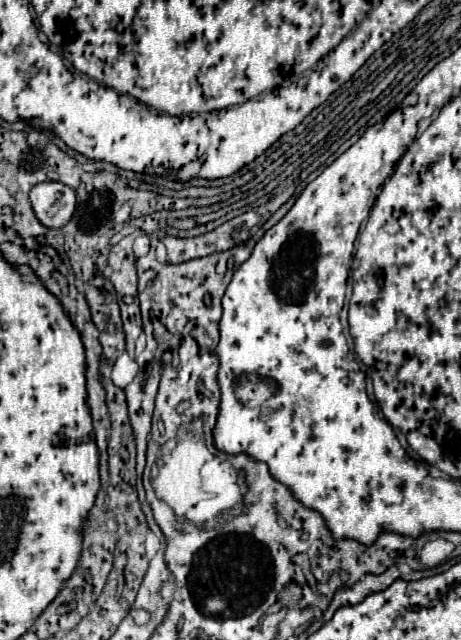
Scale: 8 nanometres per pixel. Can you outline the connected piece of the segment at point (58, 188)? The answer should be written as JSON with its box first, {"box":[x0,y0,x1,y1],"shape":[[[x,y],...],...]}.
{"box":[30,182,76,228],"shape":[[[60,182],[36,184],[30,192],[30,202],[36,218],[48,228],[62,228],[76,206],[74,190]]]}

